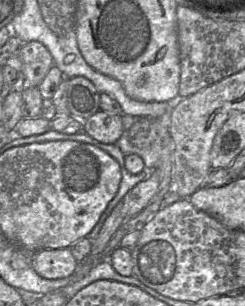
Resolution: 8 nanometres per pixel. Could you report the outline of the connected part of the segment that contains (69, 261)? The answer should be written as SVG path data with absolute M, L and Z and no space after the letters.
M70 248L44 249L32 254L31 267L42 278L62 279L70 276L78 263Z

